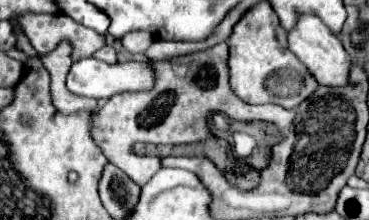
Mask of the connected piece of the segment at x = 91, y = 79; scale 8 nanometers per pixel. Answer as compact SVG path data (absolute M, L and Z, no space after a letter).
M87 57L81 61L75 61L67 73L67 89L73 95L79 97L93 97L93 99L109 99L115 93L123 93L123 91L141 91L141 89L149 89L153 87L153 71L149 69L147 63L139 63L139 61L125 61L125 63L115 63L115 65L107 65L99 59Z

